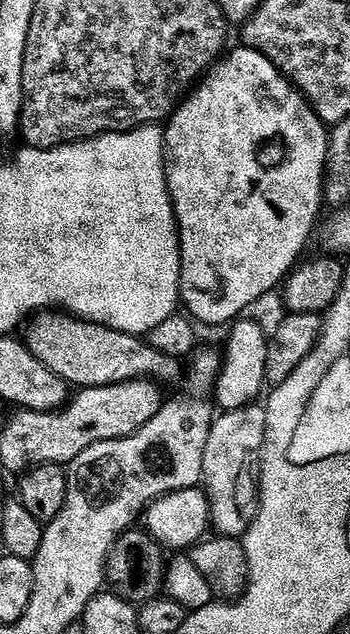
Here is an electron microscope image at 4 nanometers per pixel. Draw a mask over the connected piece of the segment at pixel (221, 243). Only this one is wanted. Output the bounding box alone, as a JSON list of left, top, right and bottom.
[163,49,328,327]

